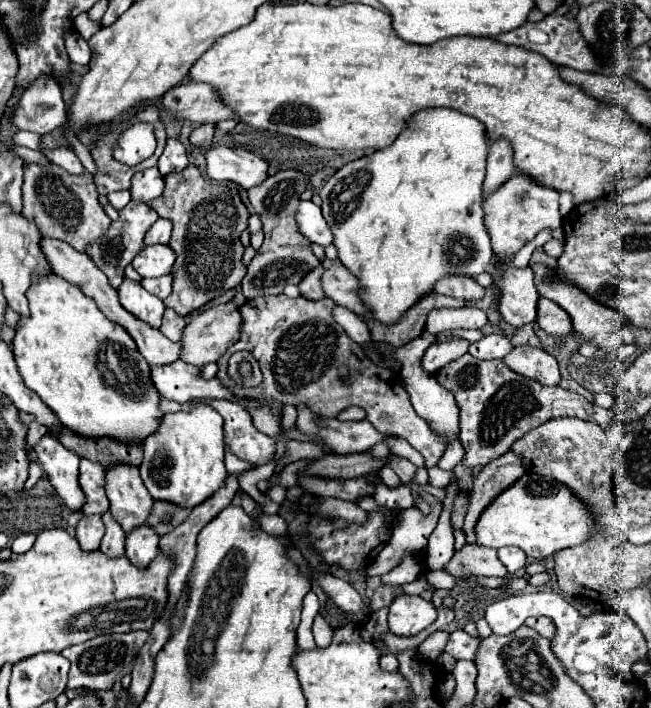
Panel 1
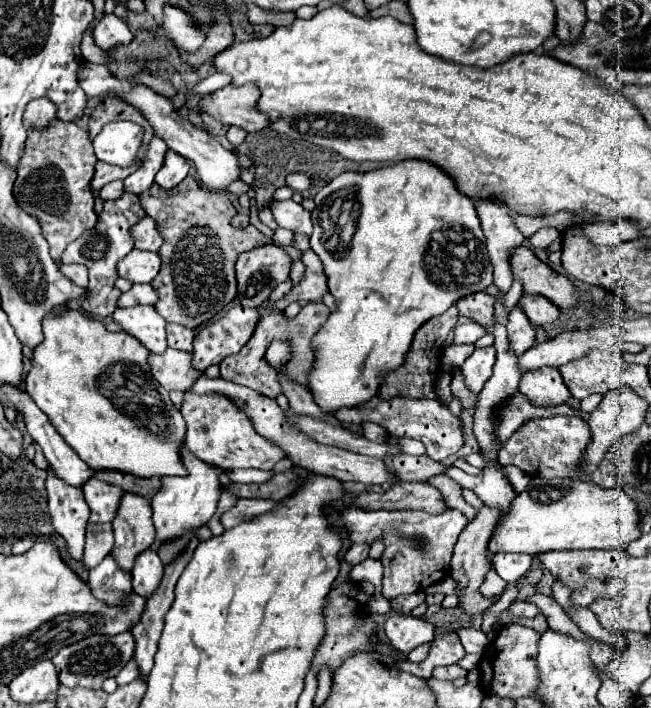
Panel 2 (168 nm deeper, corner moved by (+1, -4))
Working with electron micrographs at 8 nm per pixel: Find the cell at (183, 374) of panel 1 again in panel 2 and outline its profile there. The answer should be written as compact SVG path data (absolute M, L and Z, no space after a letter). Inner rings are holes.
M201 376L193 388L193 392L197 394L207 394L207 392L219 392L219 394L225 394L229 398L233 398L241 410L245 410L253 424L255 424L255 430L265 436L267 440L271 442L277 442L285 452L287 456L297 462L299 466L305 466L307 470L315 472L315 474L327 474L327 476L333 476L341 482L349 482L349 480L355 480L355 482L363 482L363 484L395 484L395 476L393 472L387 468L387 464L381 460L381 458L371 458L371 456L361 456L361 454L353 454L353 452L345 452L341 448L333 448L333 446L325 446L325 444L317 444L309 438L305 438L305 434L297 432L283 416L283 410L277 406L277 402L273 398L265 398L265 396L259 396L259 392L253 392L249 390L247 386L239 386L239 384L233 384L233 382L227 382L223 378L207 378L207 376Z

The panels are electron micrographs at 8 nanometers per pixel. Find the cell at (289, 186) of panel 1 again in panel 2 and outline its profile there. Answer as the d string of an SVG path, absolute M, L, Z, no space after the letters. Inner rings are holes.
M273 244L243 252L235 262L241 304L255 308L265 302L271 288L289 278L289 266L291 258L287 252Z

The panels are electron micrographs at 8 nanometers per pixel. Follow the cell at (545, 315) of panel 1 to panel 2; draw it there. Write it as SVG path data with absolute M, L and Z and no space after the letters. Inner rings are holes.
M521 294L519 302L521 310L525 312L525 316L529 318L531 324L539 324L539 326L547 326L559 320L559 308L551 302L545 300L545 296L531 296L531 294Z

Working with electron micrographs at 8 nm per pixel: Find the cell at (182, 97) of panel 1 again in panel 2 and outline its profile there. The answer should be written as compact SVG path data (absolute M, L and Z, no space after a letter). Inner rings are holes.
M229 84L217 92L207 94L201 100L201 112L213 114L223 124L239 126L247 132L263 130L269 124L269 116L257 110L259 96L261 92L255 84Z

